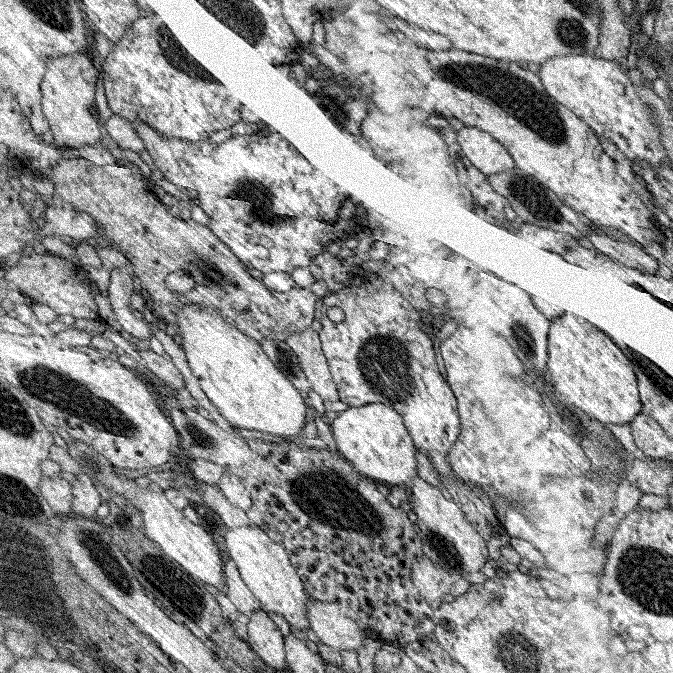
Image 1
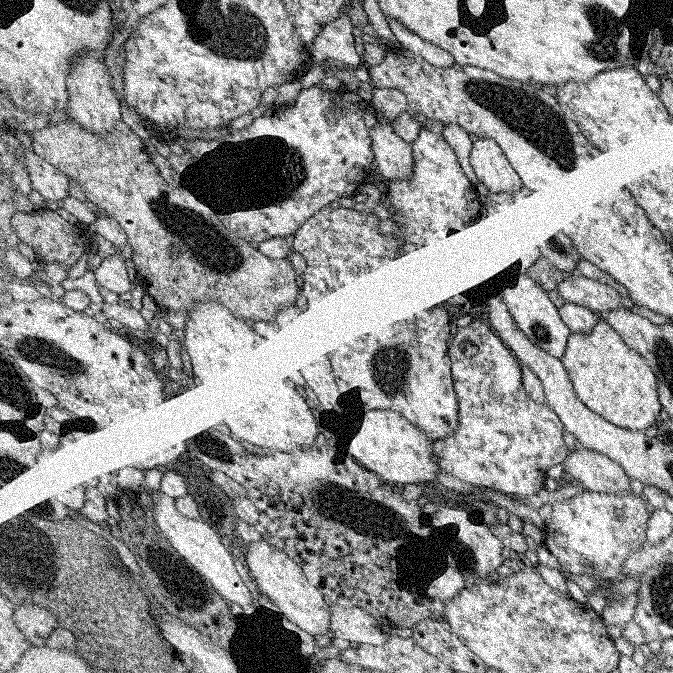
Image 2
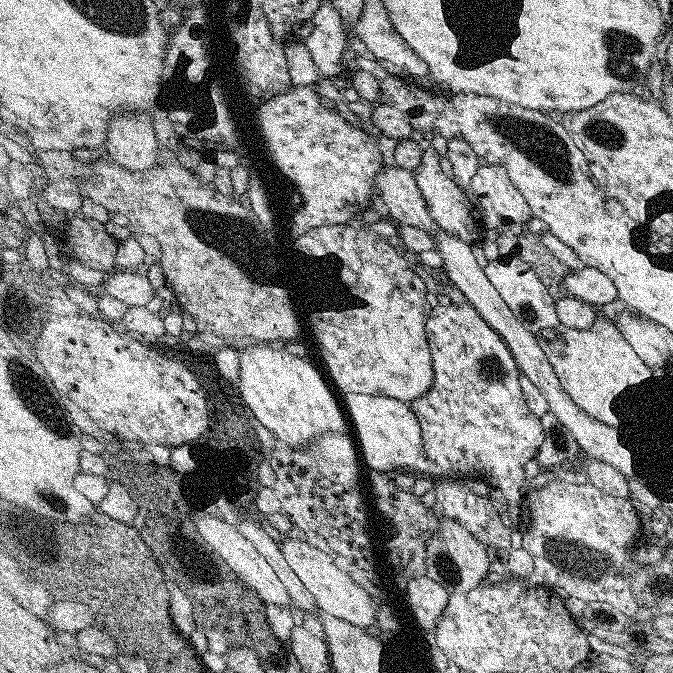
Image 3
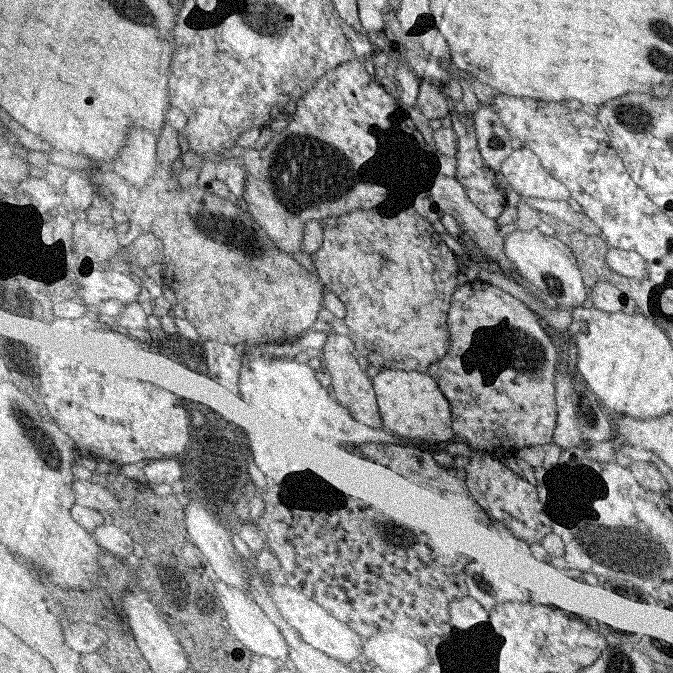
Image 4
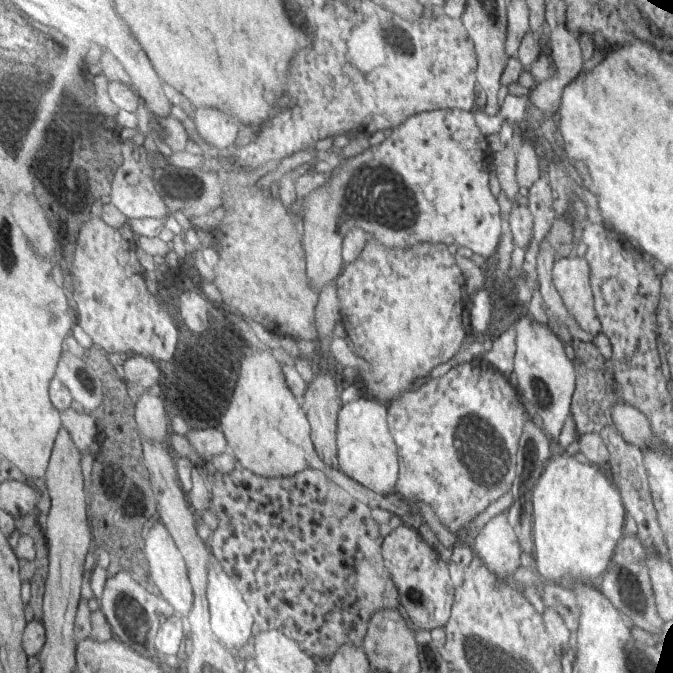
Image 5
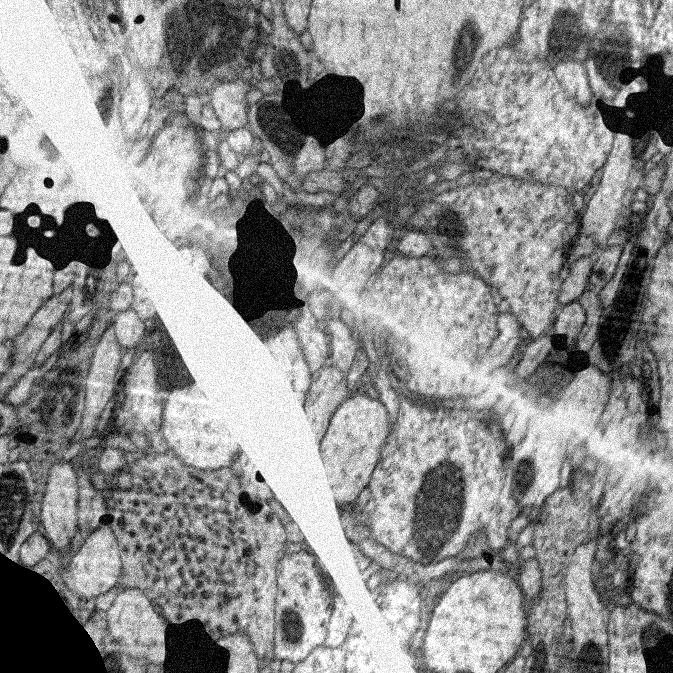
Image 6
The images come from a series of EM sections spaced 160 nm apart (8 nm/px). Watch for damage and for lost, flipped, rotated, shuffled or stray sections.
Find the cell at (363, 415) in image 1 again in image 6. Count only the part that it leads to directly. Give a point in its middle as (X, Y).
(357, 435)

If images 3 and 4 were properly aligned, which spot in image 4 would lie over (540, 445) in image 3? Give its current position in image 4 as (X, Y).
(559, 422)

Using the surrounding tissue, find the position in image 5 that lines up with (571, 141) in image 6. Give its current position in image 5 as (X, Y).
(445, 75)

